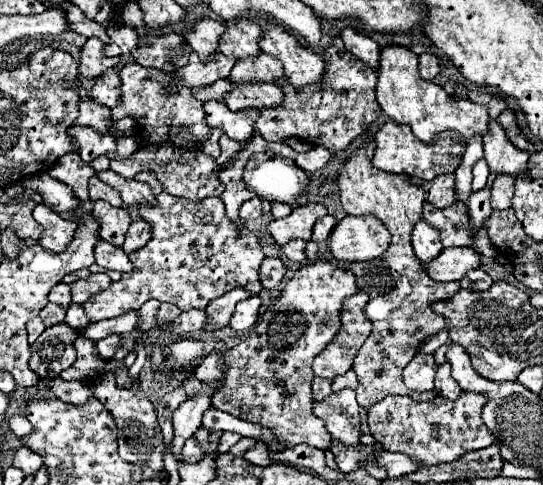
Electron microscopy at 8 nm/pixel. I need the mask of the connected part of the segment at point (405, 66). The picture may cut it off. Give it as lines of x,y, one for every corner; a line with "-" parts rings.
395,44
381,48
377,76
379,78
375,92
381,110
397,124
409,124
413,134
421,142
431,142
433,136
445,130
455,130
465,140
469,140
473,134
487,132
487,122
489,122
487,106
475,104
471,100
455,100
441,86
423,80
417,72
417,54
411,52
409,48

